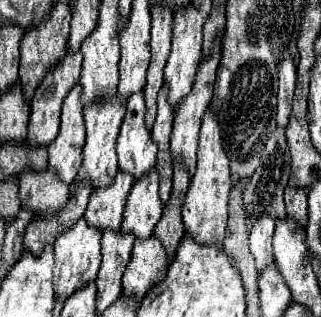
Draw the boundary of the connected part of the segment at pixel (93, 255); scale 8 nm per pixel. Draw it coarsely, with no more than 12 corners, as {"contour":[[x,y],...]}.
{"contour":[[85,217],[55,239],[55,295],[101,267],[101,229]]}

